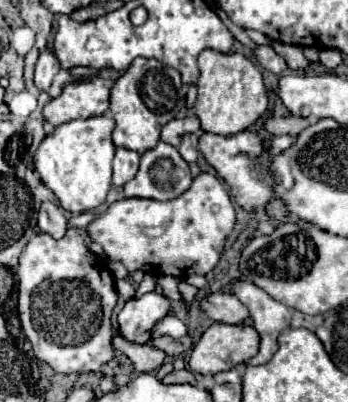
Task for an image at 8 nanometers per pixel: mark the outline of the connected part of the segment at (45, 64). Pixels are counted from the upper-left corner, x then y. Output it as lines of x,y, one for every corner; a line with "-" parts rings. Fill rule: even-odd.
44,49
38,57
38,63
36,63
36,75
34,75
34,83
36,87
40,87
42,91
48,91
50,89
50,83
54,79
54,75
60,71
60,63
58,59
54,57
52,51

